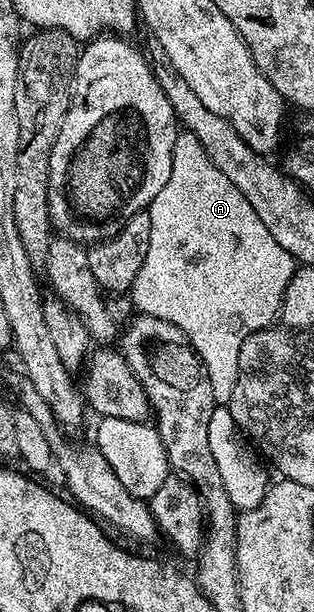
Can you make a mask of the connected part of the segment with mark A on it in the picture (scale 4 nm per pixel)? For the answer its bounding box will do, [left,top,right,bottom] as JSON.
[130,130,297,406]

